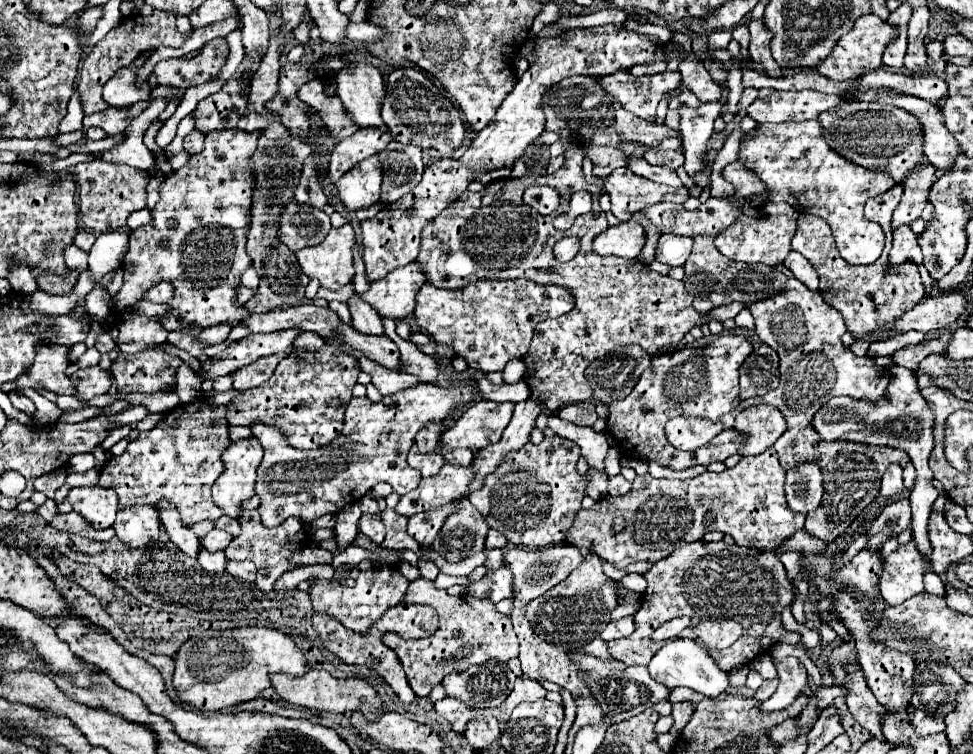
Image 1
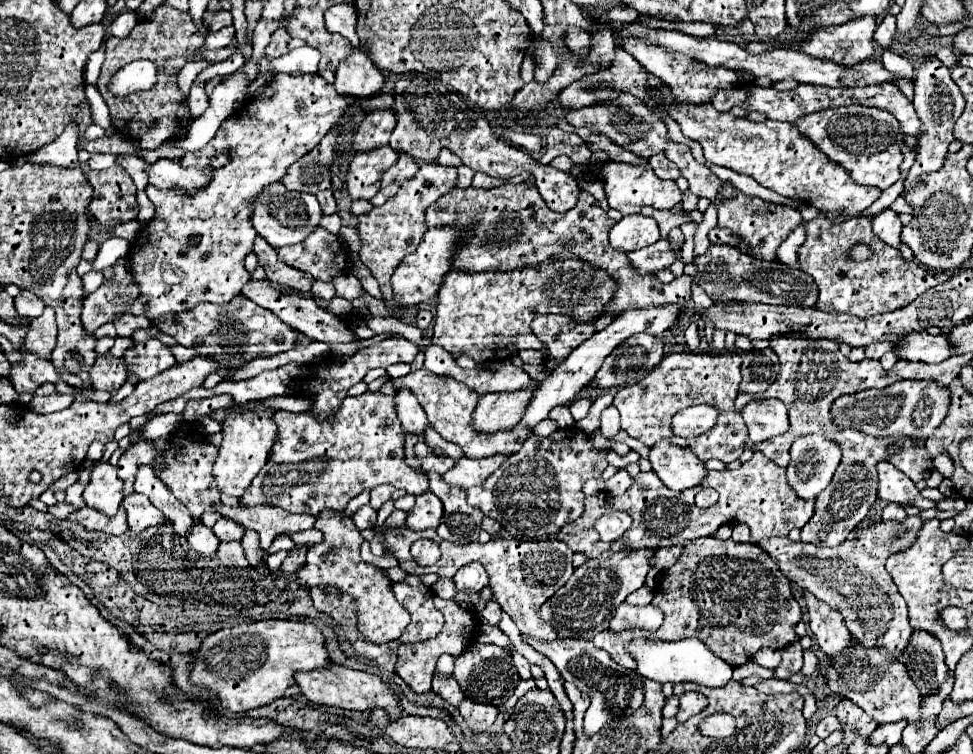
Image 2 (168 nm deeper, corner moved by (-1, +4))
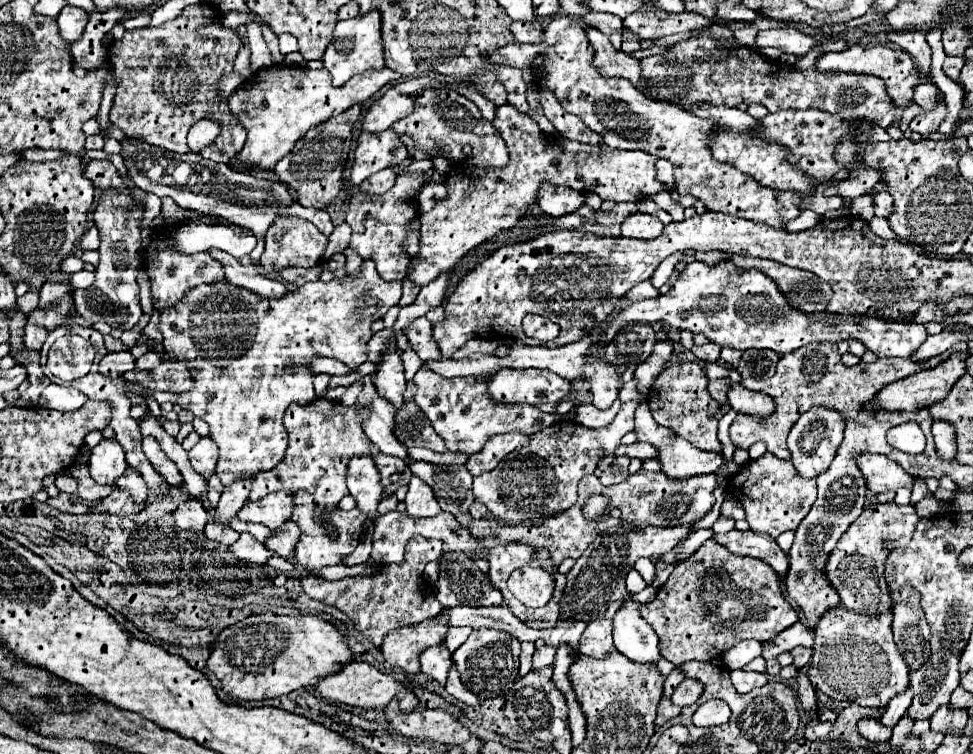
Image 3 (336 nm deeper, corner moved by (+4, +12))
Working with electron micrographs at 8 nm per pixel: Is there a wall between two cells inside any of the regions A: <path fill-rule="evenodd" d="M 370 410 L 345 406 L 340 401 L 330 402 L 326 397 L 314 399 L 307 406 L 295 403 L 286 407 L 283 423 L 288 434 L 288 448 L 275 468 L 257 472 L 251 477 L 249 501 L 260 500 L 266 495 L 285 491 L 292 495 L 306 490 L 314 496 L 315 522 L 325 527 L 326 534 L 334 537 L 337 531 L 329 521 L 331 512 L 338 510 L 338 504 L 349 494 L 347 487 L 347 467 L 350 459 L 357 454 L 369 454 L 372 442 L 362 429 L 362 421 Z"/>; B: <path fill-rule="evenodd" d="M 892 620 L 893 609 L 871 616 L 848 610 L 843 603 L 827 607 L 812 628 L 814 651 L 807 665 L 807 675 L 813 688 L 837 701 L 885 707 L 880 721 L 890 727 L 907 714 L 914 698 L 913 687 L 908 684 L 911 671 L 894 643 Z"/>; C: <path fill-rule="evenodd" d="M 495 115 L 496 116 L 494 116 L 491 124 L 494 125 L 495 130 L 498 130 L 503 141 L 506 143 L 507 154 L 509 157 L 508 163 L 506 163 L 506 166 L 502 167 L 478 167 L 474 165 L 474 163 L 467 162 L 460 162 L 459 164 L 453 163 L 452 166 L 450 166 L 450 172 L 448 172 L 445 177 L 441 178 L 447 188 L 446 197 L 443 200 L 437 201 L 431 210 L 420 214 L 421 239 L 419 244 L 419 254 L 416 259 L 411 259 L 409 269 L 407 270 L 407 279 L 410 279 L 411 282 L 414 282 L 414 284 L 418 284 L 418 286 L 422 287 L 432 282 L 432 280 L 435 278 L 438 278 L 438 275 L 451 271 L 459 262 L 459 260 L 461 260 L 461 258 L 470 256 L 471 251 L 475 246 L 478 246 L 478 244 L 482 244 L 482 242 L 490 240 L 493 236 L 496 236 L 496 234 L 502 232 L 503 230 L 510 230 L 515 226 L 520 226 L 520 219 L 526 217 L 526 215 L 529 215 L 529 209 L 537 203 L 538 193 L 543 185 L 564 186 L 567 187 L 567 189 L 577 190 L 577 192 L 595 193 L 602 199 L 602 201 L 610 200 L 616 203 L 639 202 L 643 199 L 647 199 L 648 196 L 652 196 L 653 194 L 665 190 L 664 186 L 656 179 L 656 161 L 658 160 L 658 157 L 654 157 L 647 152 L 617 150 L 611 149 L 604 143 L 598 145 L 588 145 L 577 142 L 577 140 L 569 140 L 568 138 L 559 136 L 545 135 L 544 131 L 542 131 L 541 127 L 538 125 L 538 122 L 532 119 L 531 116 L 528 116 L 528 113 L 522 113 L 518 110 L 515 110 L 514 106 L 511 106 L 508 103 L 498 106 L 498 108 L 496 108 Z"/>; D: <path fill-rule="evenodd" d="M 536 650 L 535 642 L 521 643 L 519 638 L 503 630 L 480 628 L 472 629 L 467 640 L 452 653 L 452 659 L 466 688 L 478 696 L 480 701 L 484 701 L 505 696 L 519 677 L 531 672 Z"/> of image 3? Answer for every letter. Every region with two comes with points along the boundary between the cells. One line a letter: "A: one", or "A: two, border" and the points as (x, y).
A: one
B: two, border (908, 684), (899, 690), (887, 702), (885, 707)
C: one
D: two, border (521, 643), (518, 657), (519, 676)

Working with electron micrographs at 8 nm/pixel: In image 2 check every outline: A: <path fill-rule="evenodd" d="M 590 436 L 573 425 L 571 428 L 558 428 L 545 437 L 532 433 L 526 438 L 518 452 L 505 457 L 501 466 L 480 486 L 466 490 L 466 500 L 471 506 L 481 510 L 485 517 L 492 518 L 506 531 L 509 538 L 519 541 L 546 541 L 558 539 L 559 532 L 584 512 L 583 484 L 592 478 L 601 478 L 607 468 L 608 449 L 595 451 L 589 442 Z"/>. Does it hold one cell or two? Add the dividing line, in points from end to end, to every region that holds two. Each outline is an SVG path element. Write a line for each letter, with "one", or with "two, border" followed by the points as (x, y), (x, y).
A: one

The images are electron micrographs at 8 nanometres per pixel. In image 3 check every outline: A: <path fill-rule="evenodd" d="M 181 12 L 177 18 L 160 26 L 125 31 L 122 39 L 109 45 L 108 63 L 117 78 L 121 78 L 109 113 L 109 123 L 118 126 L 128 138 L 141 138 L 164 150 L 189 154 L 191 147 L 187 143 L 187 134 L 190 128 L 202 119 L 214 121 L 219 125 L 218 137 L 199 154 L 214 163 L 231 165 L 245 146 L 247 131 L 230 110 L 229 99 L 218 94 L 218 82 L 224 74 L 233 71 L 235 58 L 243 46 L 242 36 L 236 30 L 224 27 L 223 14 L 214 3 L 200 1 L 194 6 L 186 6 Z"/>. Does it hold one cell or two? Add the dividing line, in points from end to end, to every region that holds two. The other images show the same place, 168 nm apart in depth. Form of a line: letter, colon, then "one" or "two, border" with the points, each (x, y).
A: one

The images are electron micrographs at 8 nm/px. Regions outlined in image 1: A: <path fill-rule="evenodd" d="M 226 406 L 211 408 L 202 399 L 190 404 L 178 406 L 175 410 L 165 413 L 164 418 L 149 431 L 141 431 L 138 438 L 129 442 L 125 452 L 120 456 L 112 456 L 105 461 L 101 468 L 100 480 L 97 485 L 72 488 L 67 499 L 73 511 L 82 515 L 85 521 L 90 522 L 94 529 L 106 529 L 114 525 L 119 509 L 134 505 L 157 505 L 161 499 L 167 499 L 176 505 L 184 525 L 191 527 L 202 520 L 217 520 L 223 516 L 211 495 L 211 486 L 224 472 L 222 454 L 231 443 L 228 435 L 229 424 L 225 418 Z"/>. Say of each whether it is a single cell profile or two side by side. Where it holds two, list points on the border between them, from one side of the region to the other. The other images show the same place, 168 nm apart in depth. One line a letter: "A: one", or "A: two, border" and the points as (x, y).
A: two, border (97, 485), (111, 487), (115, 491), (119, 508)

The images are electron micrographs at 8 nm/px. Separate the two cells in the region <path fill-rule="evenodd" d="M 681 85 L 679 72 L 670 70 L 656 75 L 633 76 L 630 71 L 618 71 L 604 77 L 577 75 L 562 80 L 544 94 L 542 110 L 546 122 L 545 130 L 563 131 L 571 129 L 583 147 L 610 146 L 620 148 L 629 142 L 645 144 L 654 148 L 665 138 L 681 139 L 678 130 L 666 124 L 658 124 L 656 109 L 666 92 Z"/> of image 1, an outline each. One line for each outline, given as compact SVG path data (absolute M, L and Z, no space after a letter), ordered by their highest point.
M670 70L638 77L630 71L618 71L600 79L606 93L612 94L619 105L648 122L656 120L656 109L664 94L681 85L680 73Z
M590 75L572 76L551 87L544 94L542 110L546 118L545 130L571 129L575 131L575 136L583 147L597 145L620 148L625 143L640 142L654 148L665 138L681 139L680 131L673 130L666 124L648 122L625 110L612 94L606 93L601 86L601 79Z

